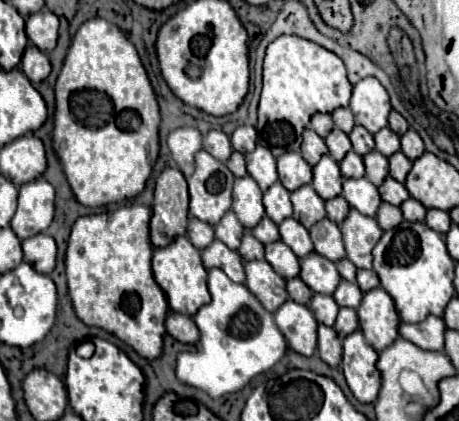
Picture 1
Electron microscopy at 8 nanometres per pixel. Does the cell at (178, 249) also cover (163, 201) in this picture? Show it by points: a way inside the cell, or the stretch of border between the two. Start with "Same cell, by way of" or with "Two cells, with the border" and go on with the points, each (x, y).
Two cells, with the border (155, 249), (166, 247), (168, 244), (170, 244), (170, 242), (172, 242), (172, 240), (178, 239), (178, 236), (186, 235)

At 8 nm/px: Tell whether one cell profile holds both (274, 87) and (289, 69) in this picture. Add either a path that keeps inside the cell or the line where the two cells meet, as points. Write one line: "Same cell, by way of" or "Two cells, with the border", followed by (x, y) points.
Same cell, by way of (280, 78)

